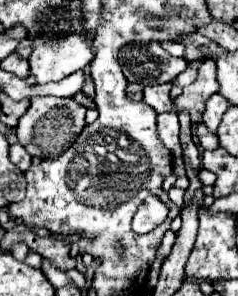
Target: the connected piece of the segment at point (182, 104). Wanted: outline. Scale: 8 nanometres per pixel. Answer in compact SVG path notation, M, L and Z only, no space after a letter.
M206 58L202 66L198 68L198 78L184 88L182 96L174 100L176 110L188 110L190 118L194 124L202 122L202 114L206 108L206 100L218 92L218 82L216 82L216 62L212 58Z

